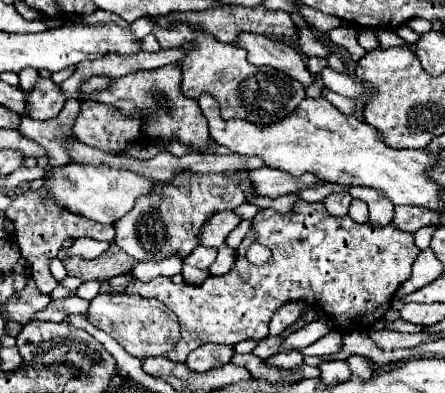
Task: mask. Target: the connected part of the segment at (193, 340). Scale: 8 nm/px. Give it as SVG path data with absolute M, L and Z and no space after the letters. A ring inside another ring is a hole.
M295 202L289 214L275 212L271 208L261 208L253 216L253 228L243 238L237 248L235 266L223 276L209 276L203 284L173 284L171 278L153 278L149 282L139 282L137 278L125 288L125 294L139 294L143 298L155 298L165 304L179 320L181 338L175 348L165 354L165 358L173 362L185 362L187 354L195 348L213 342L213 344L237 344L241 340L263 340L269 336L269 322L277 308L287 302L305 302L307 306L325 312L331 318L335 330L351 332L351 330L369 330L371 324L379 322L383 314L391 308L391 300L397 288L409 280L411 264L417 258L419 248L413 242L411 234L399 234L395 226L373 228L371 224L357 224L349 216L331 216L323 210L321 202ZM251 244L263 244L271 250L271 260L267 264L251 264L245 258L245 252Z

